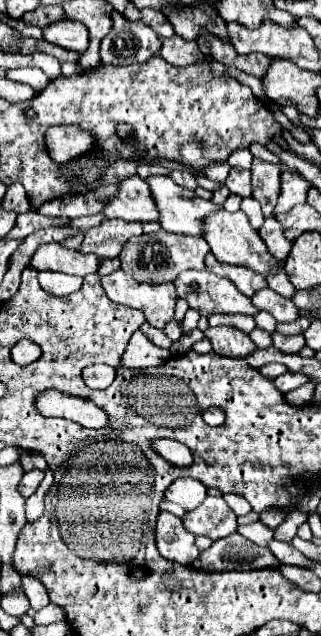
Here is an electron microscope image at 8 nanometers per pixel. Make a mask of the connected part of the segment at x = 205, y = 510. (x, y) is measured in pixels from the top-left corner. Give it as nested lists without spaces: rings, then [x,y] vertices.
[[[207,497],[197,509],[185,513],[183,527],[193,535],[221,539],[237,529],[237,517],[223,497]]]

